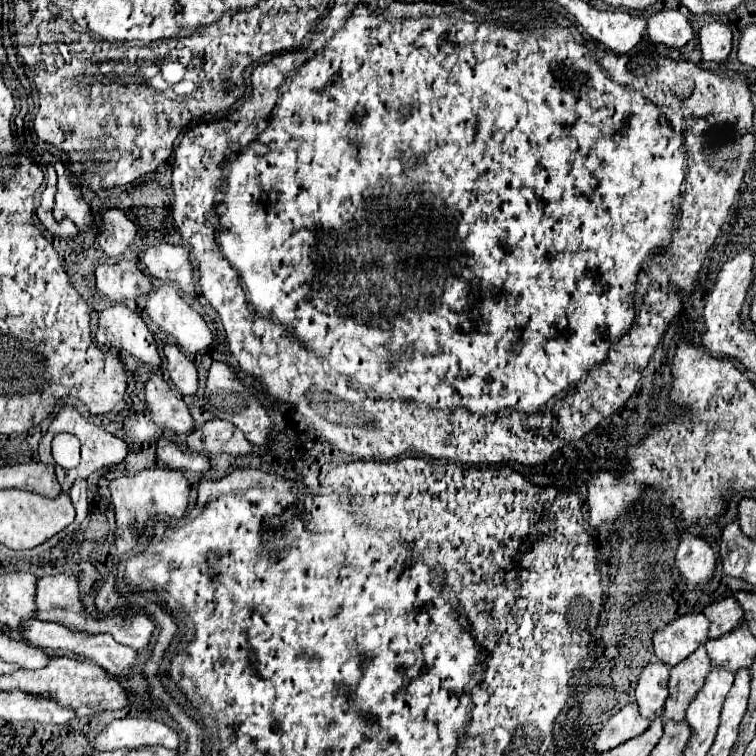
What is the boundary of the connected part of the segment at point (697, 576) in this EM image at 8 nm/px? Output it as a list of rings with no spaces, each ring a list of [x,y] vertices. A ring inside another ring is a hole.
[[[683,531],[675,563],[691,585],[705,587],[715,571],[715,553],[703,539]]]

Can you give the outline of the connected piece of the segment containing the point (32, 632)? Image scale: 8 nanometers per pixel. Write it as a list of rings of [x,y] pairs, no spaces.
[[[31,619],[29,623],[25,623],[25,627],[21,627],[19,633],[25,641],[31,641],[31,645],[35,645],[35,647],[41,647],[45,651],[73,651],[79,657],[99,663],[105,671],[109,671],[111,675],[121,677],[121,679],[131,673],[131,667],[137,661],[137,651],[117,643],[109,633],[89,635],[85,631],[71,631],[59,623],[47,623],[47,621],[39,621],[39,619]]]

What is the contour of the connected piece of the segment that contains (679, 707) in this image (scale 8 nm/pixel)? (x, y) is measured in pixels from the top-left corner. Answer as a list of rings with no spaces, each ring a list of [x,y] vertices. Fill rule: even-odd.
[[[699,647],[693,655],[689,655],[689,659],[685,659],[683,663],[679,663],[677,667],[671,669],[669,699],[665,703],[665,717],[667,719],[671,719],[671,721],[683,721],[685,719],[685,709],[697,697],[697,693],[703,687],[707,675],[709,675],[709,657],[705,655],[705,647]]]

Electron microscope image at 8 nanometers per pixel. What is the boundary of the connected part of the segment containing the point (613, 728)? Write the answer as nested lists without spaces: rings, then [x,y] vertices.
[[[625,705],[619,713],[615,713],[605,725],[603,729],[599,731],[597,739],[595,739],[595,753],[603,753],[603,751],[609,751],[637,735],[641,735],[647,727],[651,725],[649,719],[643,719],[637,711],[637,705]]]

